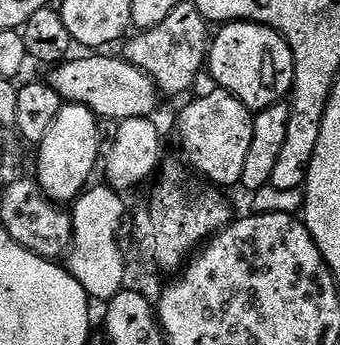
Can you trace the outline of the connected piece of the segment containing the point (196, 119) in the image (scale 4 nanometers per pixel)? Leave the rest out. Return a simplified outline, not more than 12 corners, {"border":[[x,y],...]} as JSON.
{"border":[[212,90],[182,109],[184,162],[236,188],[254,112]]}

